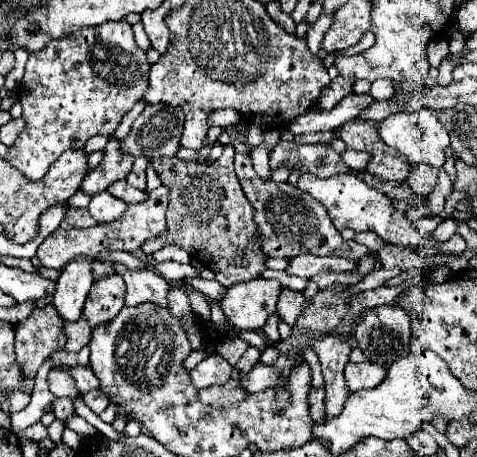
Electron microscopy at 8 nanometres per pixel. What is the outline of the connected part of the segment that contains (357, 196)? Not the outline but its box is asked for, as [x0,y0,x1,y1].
[297,173,443,249]

